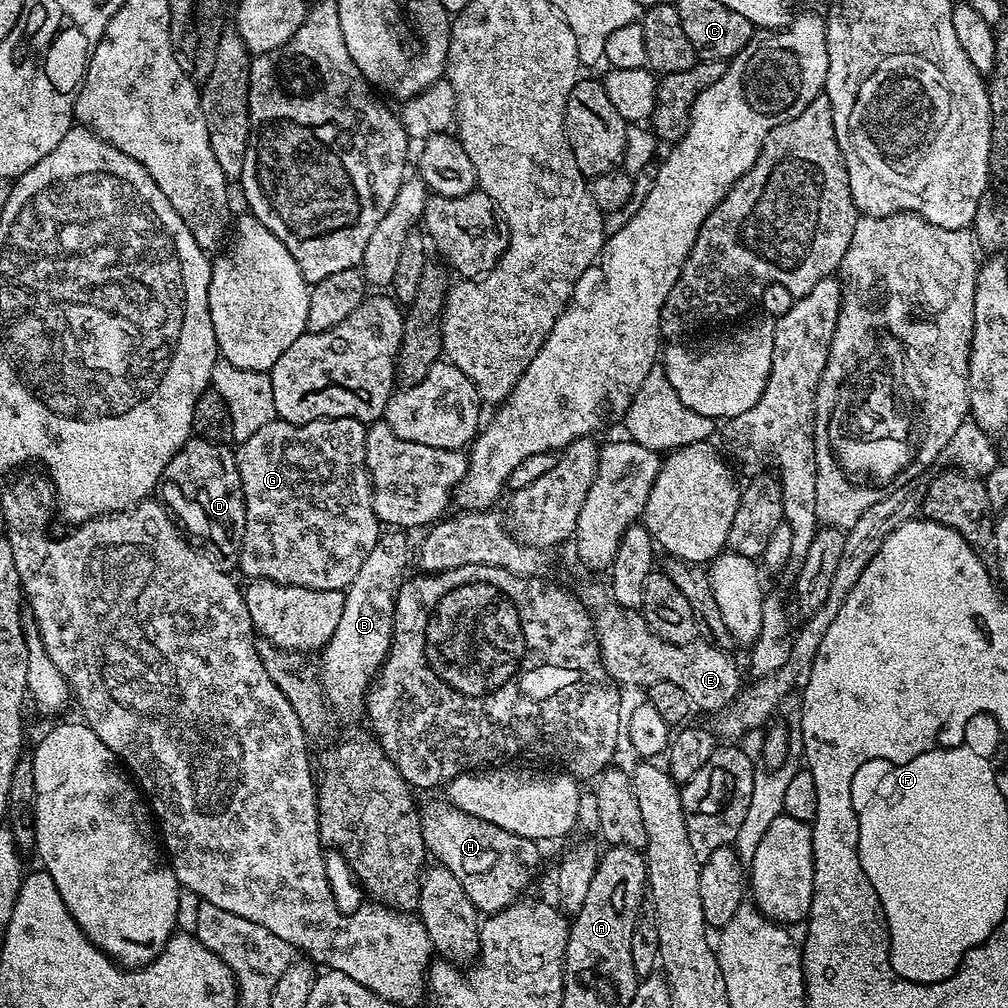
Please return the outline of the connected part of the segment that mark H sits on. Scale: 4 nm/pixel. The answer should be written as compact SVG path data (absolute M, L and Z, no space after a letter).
M447 800L424 806L421 809L420 825L425 851L431 857L433 855L441 867L454 874L454 878L458 879L462 890L465 890L466 896L470 898L471 904L482 914L489 916L515 903L515 900L521 897L519 895L522 890L531 882L532 878L537 876L542 866L541 845L537 841L522 838L518 834L511 834L510 831L503 830L494 823L458 810Z

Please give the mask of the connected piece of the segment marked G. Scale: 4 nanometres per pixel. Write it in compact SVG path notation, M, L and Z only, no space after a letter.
M330 418L329 420L315 420L305 424L291 424L282 419L274 419L262 430L250 434L250 438L239 441L235 449L236 465L240 471L240 481L244 491L244 505L246 506L246 530L242 538L239 571L244 571L248 578L257 580L272 580L274 583L288 584L290 587L309 587L310 590L347 590L350 582L358 575L362 562L366 562L366 554L374 550L374 542L378 542L382 525L374 514L372 501L372 480L368 477L368 468L364 464L366 454L367 427L361 420L354 418Z

